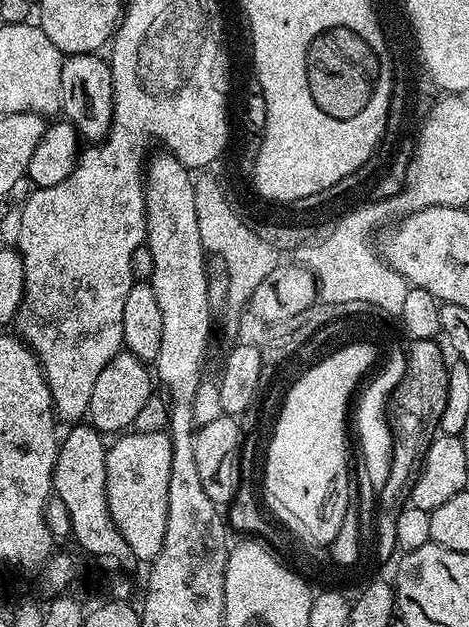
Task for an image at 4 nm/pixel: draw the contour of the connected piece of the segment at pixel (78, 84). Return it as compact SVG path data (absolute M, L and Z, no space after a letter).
M97 52L68 55L59 76L59 88L64 121L71 123L86 143L96 144L105 139L113 123L113 81L108 61Z

